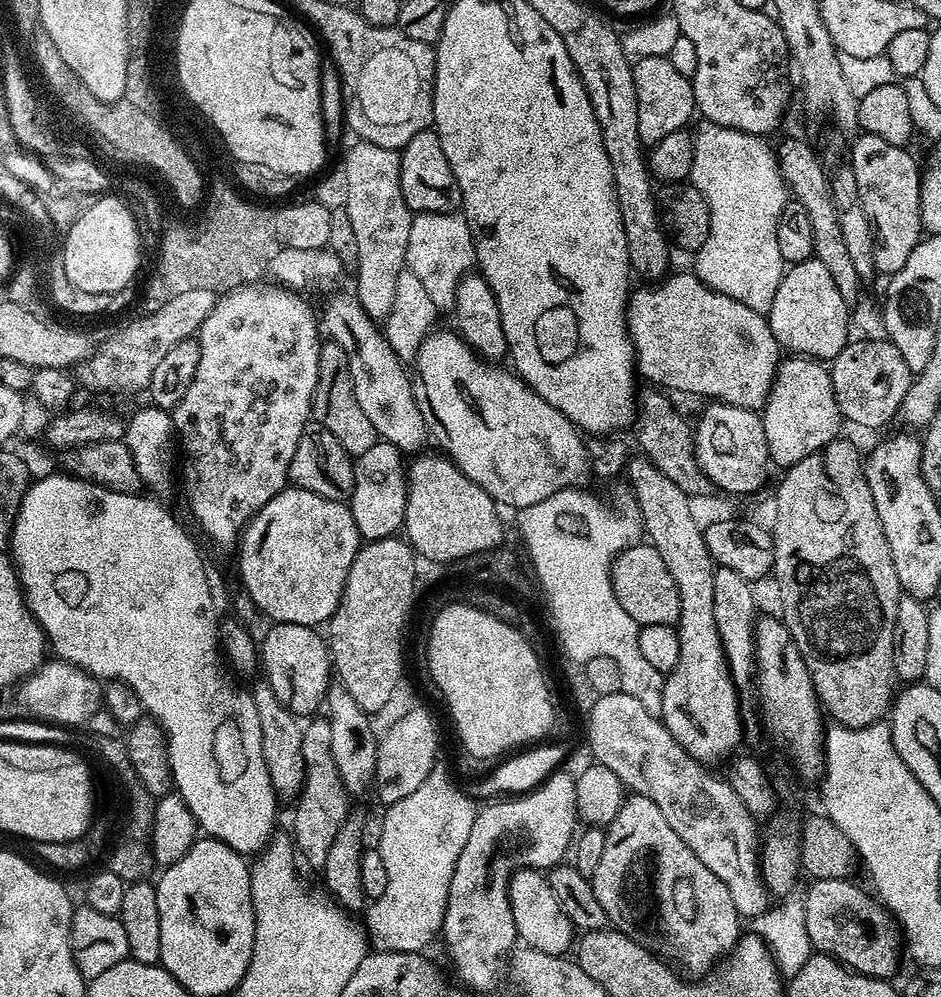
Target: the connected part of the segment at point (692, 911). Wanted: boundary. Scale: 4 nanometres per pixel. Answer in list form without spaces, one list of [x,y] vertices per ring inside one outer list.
[[[632,794],[625,799],[614,822],[606,826],[606,847],[598,870],[594,870],[590,879],[611,927],[636,940],[643,948],[649,948],[689,977],[707,976],[740,941],[742,917],[730,899],[730,890],[726,890],[720,879],[698,859],[698,854],[674,834],[674,826],[662,818],[662,810],[658,810],[650,798]]]

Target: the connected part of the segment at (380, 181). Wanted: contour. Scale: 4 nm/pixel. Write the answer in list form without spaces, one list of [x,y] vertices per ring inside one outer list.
[[[362,139],[349,143],[347,147],[348,153],[342,157],[342,163],[350,192],[344,207],[349,212],[355,241],[358,242],[354,295],[371,320],[384,322],[394,306],[394,285],[398,283],[398,274],[406,268],[406,250],[414,214],[406,206],[406,198],[402,198],[399,151],[374,146],[374,142]]]

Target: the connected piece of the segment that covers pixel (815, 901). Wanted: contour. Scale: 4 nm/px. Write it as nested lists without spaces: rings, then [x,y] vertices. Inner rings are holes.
[[[851,879],[847,880],[812,880],[809,883],[808,893],[802,896],[804,901],[804,909],[806,910],[806,934],[810,934],[810,942],[812,943],[813,949],[817,953],[823,954],[825,956],[833,956],[836,960],[840,961],[845,968],[851,968],[854,972],[860,972],[863,976],[873,976],[879,980],[891,981],[893,979],[892,975],[900,968],[900,950],[902,954],[902,944],[898,939],[896,941],[896,932],[898,934],[897,925],[894,923],[893,917],[890,915],[889,910],[887,910],[884,905],[877,899],[875,895],[863,892],[858,885],[852,884]]]

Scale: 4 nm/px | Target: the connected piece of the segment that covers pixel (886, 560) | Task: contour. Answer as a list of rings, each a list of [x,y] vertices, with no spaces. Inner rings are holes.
[[[845,438],[830,441],[822,450],[802,458],[802,462],[792,464],[783,473],[780,485],[776,488],[776,517],[770,523],[772,545],[774,546],[774,562],[772,572],[776,576],[776,584],[780,587],[780,608],[784,625],[790,630],[806,666],[810,670],[810,678],[814,682],[816,696],[820,699],[823,711],[835,723],[842,727],[860,728],[883,721],[889,715],[898,688],[896,671],[894,670],[894,618],[898,618],[898,602],[902,595],[898,574],[894,574],[894,558],[890,558],[890,546],[886,542],[886,534],[882,530],[882,521],[878,518],[878,506],[874,506],[874,494],[870,494],[868,473],[862,452]]]

